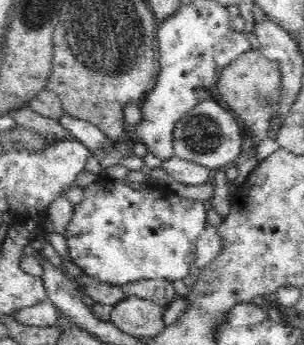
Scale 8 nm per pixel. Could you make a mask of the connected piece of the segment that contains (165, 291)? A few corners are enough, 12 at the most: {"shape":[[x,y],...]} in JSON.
{"shape":[[160,278],[127,282],[128,296],[162,307],[179,296],[171,281]]}

